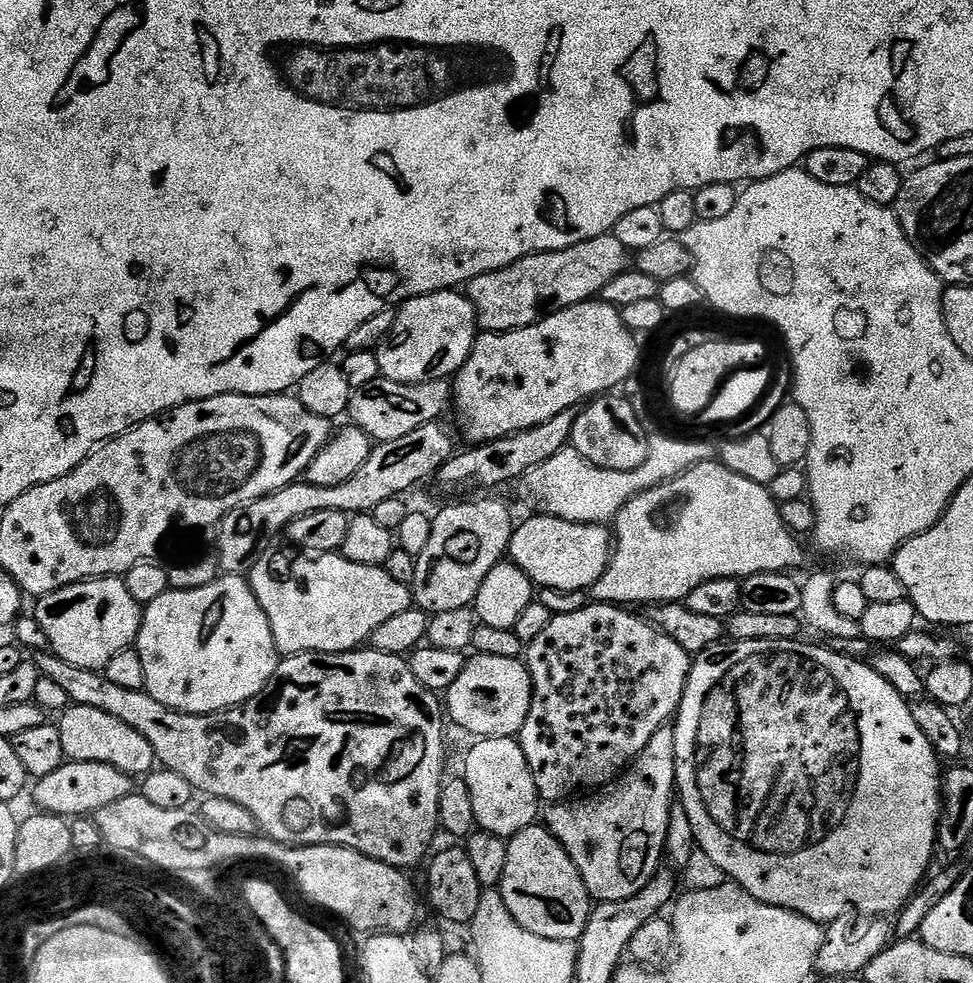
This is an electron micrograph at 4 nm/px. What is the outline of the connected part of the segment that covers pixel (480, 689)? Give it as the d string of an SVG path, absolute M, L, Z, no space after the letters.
M477 655L475 659L465 663L458 682L446 693L446 712L451 723L453 720L458 727L465 728L472 738L515 737L532 709L532 675L527 663L520 658L497 656Z

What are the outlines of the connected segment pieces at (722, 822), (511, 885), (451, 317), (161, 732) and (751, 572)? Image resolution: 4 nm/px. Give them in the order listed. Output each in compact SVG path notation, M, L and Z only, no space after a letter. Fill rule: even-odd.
M796 638L790 640L741 640L739 642L727 642L728 644L720 642L713 647L708 647L693 659L684 697L674 717L678 800L679 803L683 804L686 814L690 817L690 826L694 826L694 838L696 839L697 849L710 854L710 858L714 863L724 871L725 877L730 878L731 883L738 885L742 890L746 890L754 898L758 898L758 902L766 902L770 906L778 906L791 912L797 912L806 918L818 921L822 926L833 920L841 919L849 911L847 908L851 904L857 908L855 911L861 917L888 918L901 911L904 905L917 893L921 885L925 883L926 877L929 875L928 867L932 864L932 851L935 853L938 848L938 825L942 811L941 761L937 757L934 746L926 738L926 734L922 734L918 722L914 722L914 714L909 701L905 697L900 696L898 690L894 690L894 686L890 686L890 682L886 682L886 678L882 678L882 674L875 672L871 663L864 661L863 664L862 661L856 660L857 657L855 655L844 656L841 652L833 652L831 647L828 646L819 648L816 644L799 644L800 642Z
M544 826L527 828L508 840L506 874L498 891L518 926L538 934L538 938L579 941L594 907L570 854Z
M463 291L431 292L405 300L396 312L392 333L375 349L381 377L403 384L455 377L470 358L477 335L476 311Z
M353 650L351 652L297 652L289 655L287 658L281 659L279 666L276 668L276 675L269 682L267 688L256 696L253 700L248 700L244 704L239 704L237 708L227 708L225 712L215 712L214 714L206 714L205 716L191 716L185 712L174 710L170 706L162 706L162 702L154 702L154 698L150 698L150 694L146 691L126 690L122 686L118 686L114 682L110 682L107 675L103 671L91 672L82 666L70 666L70 662L62 662L62 658L58 658L52 651L37 651L34 656L34 662L38 666L41 676L48 676L54 682L58 682L58 686L62 686L62 690L66 690L69 701L72 704L81 704L82 706L94 706L106 710L106 714L114 714L114 718L118 718L120 722L126 722L126 726L134 726L134 730L138 730L140 734L148 742L150 742L157 761L163 767L174 770L174 774L182 774L182 778L186 778L186 782L190 782L190 786L195 788L197 793L203 794L205 797L217 796L218 798L230 798L230 802L238 802L240 806L246 806L246 810L250 810L255 817L259 831L263 833L269 840L276 841L277 844L291 844L293 846L303 846L305 844L341 844L347 848L358 850L362 854L366 854L370 858L374 858L378 862L386 862L390 866L401 870L409 870L415 864L423 865L426 857L429 855L428 847L432 844L436 832L441 831L440 827L440 799L444 790L444 781L446 773L444 773L444 720L446 724L446 712L442 707L442 700L435 692L429 692L426 686L422 686L422 682L418 682L418 678L414 678L414 670L410 670L407 659L403 655L395 656L389 652L377 652L375 650Z
M701 462L689 468L687 472L673 475L667 482L660 484L656 488L650 488L646 492L626 502L626 506L616 516L614 521L614 551L608 561L608 568L598 578L598 582L590 589L590 596L593 601L601 604L615 604L617 606L636 606L632 604L674 604L687 601L689 594L704 582L710 582L714 578L730 578L740 580L750 576L765 576L767 572L788 572L796 570L804 560L804 552L800 549L797 537L782 522L780 517L780 504L774 499L771 491L765 485L758 482L750 482L750 478L742 478L742 474L734 474L725 464L713 462Z

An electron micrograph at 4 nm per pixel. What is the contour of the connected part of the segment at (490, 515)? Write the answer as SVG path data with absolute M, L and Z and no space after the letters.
M476 500L473 504L456 504L460 502L452 502L449 508L444 508L440 513L435 513L432 521L432 533L430 534L430 543L427 544L426 550L422 550L422 554L416 557L416 573L414 574L414 582L411 584L412 598L415 607L422 612L435 614L437 612L445 612L446 610L462 610L469 607L475 601L478 590L482 586L482 582L490 570L494 570L494 566L502 563L505 557L508 556L508 547L512 541L512 534L514 531L514 519L512 520L512 512L500 500Z

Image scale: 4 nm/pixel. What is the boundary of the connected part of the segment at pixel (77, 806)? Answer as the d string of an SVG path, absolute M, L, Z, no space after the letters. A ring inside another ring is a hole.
M65 762L54 774L46 774L35 781L36 804L41 813L65 818L91 817L102 806L118 802L118 798L133 795L133 777L102 762Z

